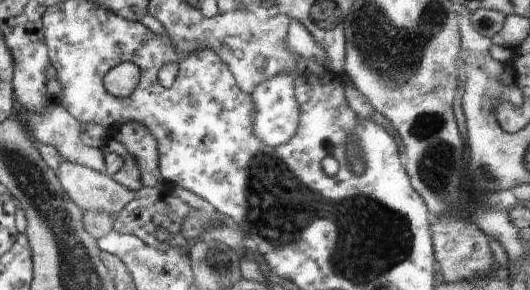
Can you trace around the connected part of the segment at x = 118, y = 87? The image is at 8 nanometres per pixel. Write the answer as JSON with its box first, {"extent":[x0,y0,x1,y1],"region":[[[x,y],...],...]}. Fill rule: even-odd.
{"extent":[103,62,141,98],"region":[[[121,62],[112,67],[103,77],[103,87],[113,97],[128,98],[137,87],[141,74],[133,62]]]}

